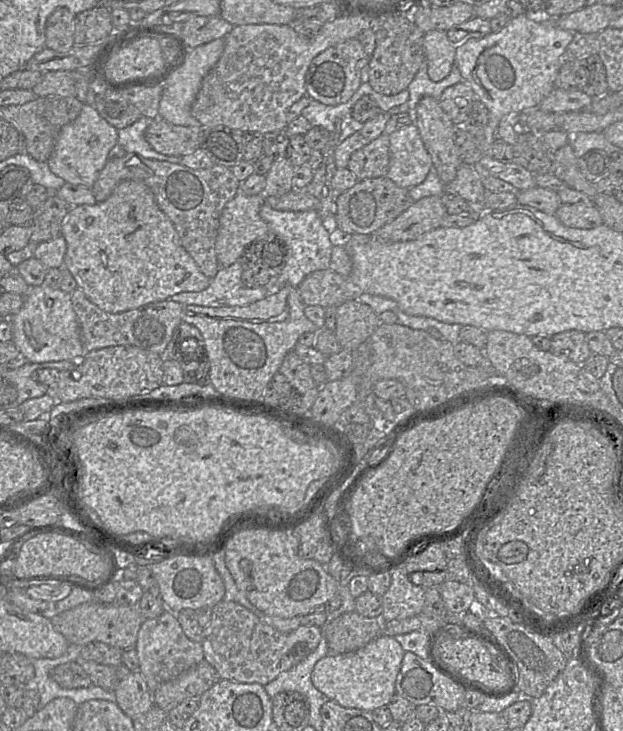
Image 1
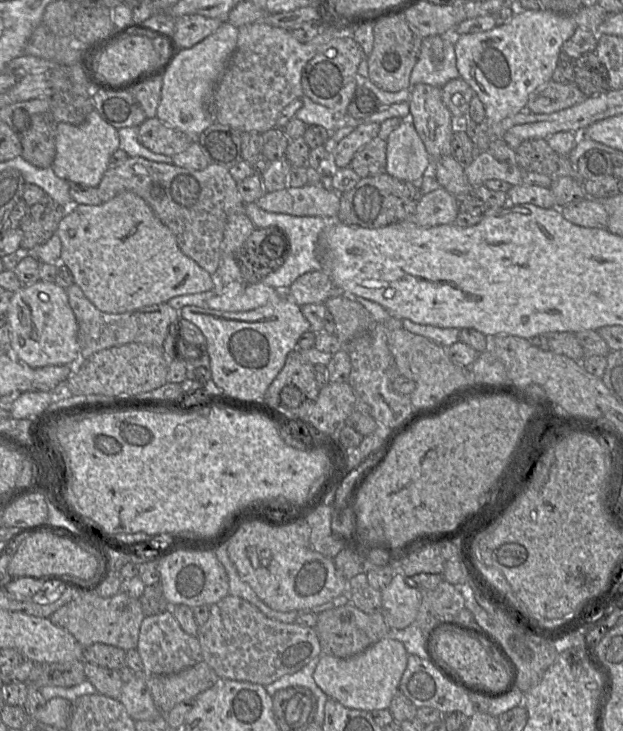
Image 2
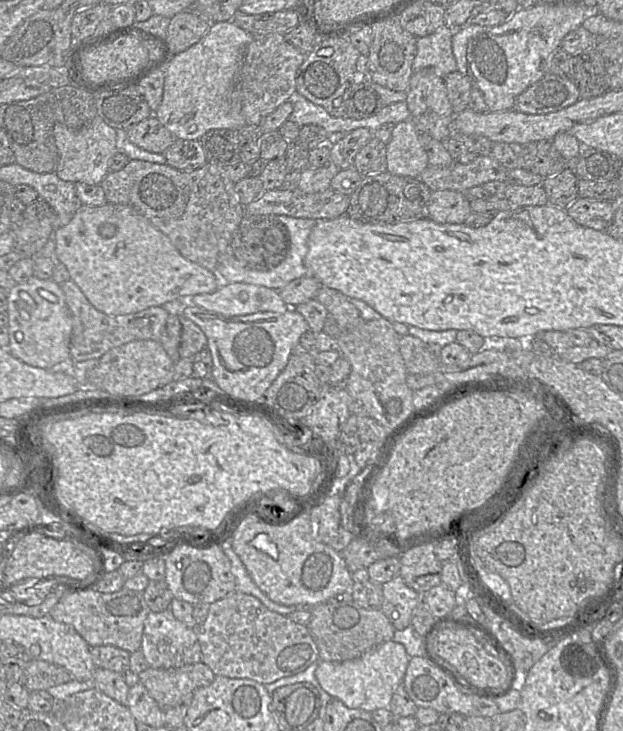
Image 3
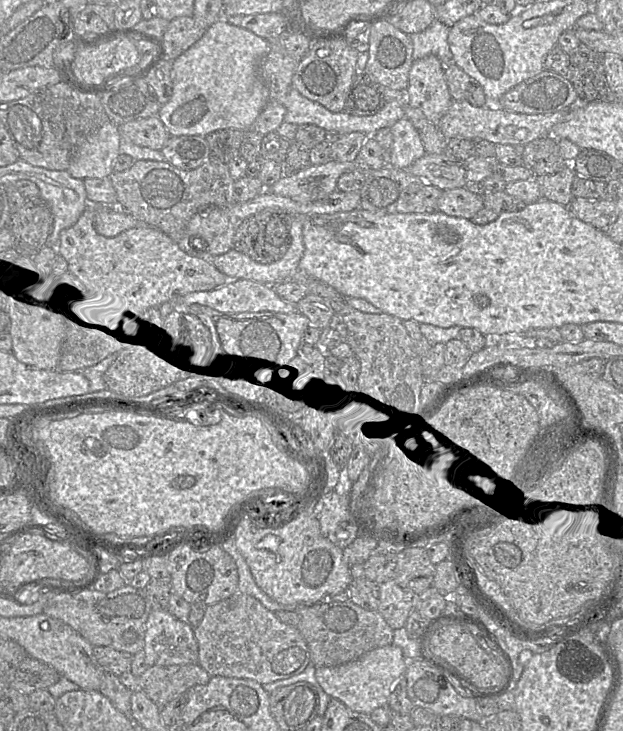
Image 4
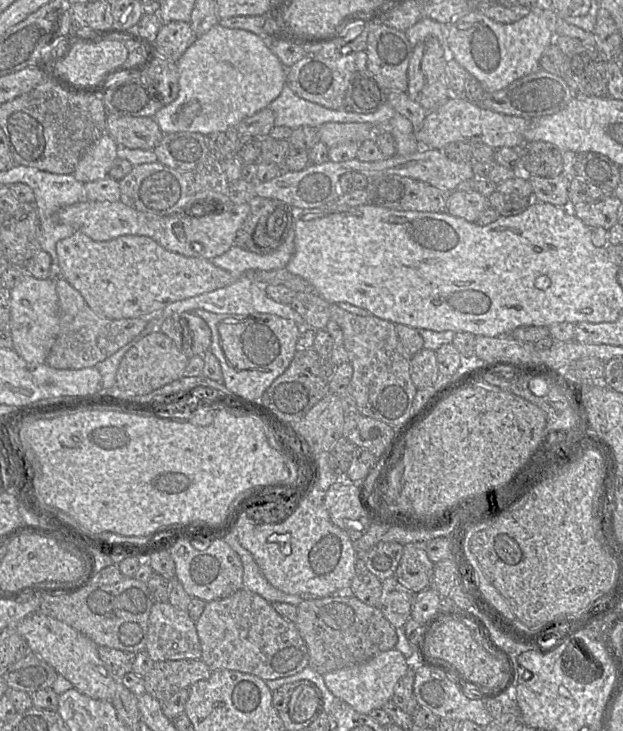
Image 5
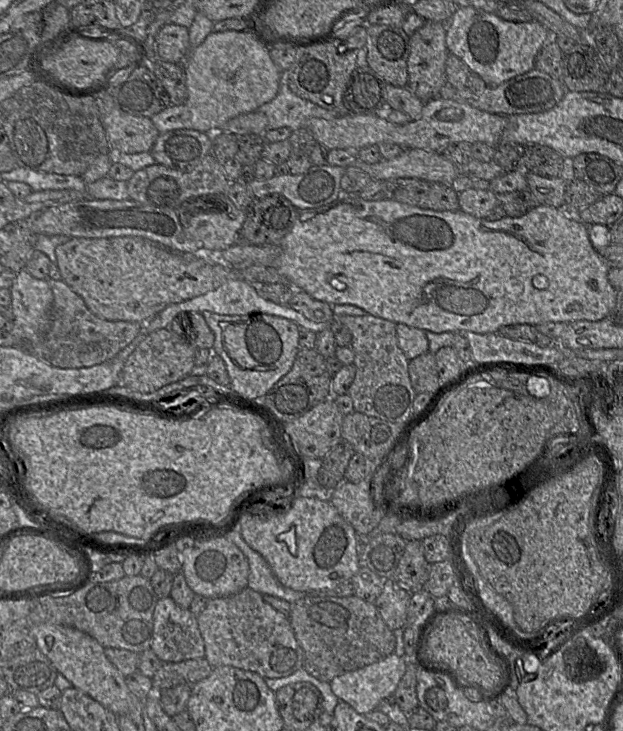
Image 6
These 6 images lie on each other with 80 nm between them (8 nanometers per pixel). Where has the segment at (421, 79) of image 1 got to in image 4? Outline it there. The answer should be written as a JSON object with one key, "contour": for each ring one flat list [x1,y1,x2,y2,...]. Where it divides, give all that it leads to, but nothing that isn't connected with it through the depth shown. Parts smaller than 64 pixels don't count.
{"contour":[[435,19,424,31,408,34,413,43,413,60,437,56,444,66,454,63,448,43,449,27]]}

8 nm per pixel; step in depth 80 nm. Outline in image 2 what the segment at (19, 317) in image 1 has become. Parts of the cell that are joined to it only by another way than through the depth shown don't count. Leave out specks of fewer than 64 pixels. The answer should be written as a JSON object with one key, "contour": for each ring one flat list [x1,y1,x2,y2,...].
{"contour":[[37,281,11,294,6,311,10,332,9,351,20,362,31,368,49,365,75,365,80,358,78,324,68,301,66,289,55,282]]}

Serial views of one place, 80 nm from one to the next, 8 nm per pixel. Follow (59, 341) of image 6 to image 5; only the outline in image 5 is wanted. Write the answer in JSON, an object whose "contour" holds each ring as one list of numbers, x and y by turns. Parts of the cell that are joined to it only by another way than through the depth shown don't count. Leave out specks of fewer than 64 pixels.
{"contour":[[66,279,55,282,59,298,59,333,46,358,46,364,55,369,82,369,94,367,141,334,148,316,107,319,98,316,82,295]]}

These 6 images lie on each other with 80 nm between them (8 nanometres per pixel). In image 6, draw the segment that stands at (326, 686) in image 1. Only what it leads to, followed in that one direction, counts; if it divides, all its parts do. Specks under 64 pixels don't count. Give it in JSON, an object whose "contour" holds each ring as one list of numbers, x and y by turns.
{"contour":[[394,652,378,662,333,678,329,685,339,701,347,703,357,713,366,715,376,710,383,699,393,695,406,671,408,661,411,660,407,660,404,656,399,656]]}

